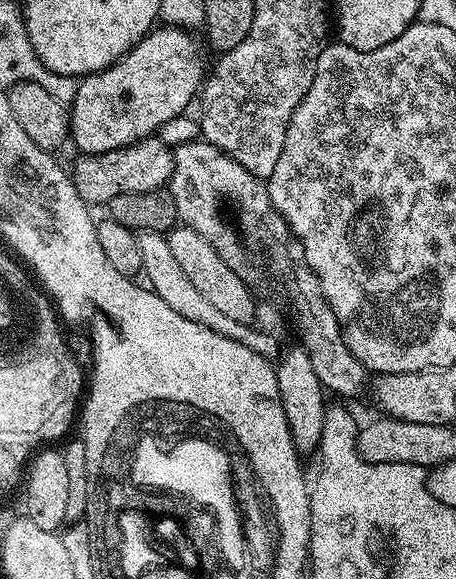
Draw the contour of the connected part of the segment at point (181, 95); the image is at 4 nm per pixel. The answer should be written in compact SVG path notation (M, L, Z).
M161 25L149 30L147 36L131 52L123 54L113 66L81 77L76 87L76 98L70 103L71 145L76 145L81 155L110 152L114 148L153 137L167 122L174 121L191 104L192 97L194 102L206 78L206 66L204 70L200 50L192 37L189 31L181 27Z

